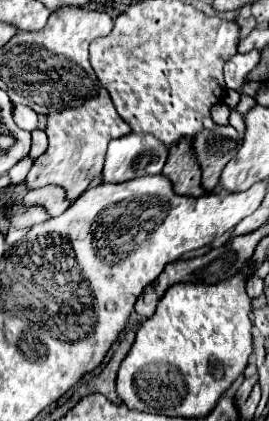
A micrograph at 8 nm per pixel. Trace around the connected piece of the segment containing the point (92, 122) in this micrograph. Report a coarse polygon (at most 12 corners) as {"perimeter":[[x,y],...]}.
{"perimeter":[[105,89],[49,113],[29,189],[61,185],[73,203],[129,135]]}

